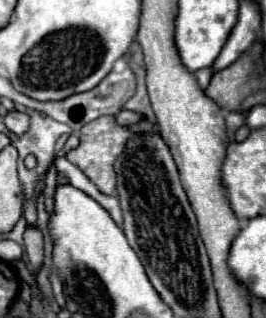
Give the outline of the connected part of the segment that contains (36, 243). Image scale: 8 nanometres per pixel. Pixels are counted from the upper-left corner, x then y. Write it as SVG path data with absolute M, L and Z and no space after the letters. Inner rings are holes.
M26 226L24 244L26 244L28 262L34 268L34 272L38 272L40 266L42 266L42 258L44 258L44 250L42 250L42 230L38 226Z

